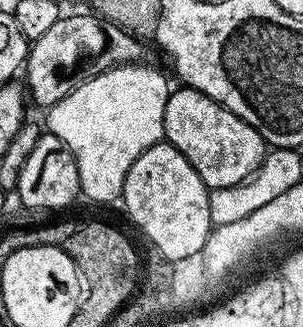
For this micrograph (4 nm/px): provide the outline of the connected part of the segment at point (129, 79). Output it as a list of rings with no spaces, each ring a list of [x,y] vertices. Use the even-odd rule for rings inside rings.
[[[113,67],[80,83],[67,98],[48,108],[48,134],[59,137],[75,157],[81,195],[93,203],[122,198],[127,173],[147,149],[165,139],[165,106],[171,86],[153,67]]]

